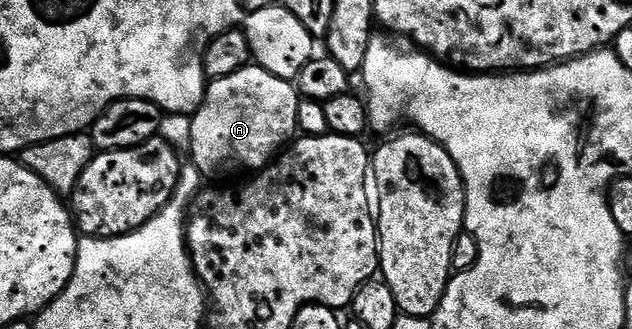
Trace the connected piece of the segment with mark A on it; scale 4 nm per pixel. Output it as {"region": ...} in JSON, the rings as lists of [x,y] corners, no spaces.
{"region":[[[249,64],[231,76],[213,79],[205,89],[204,103],[191,115],[191,165],[204,176],[232,174],[235,170],[263,170],[293,141],[297,133],[296,125],[300,122],[300,102],[302,103],[301,95],[291,81],[276,77],[257,64]]]}

